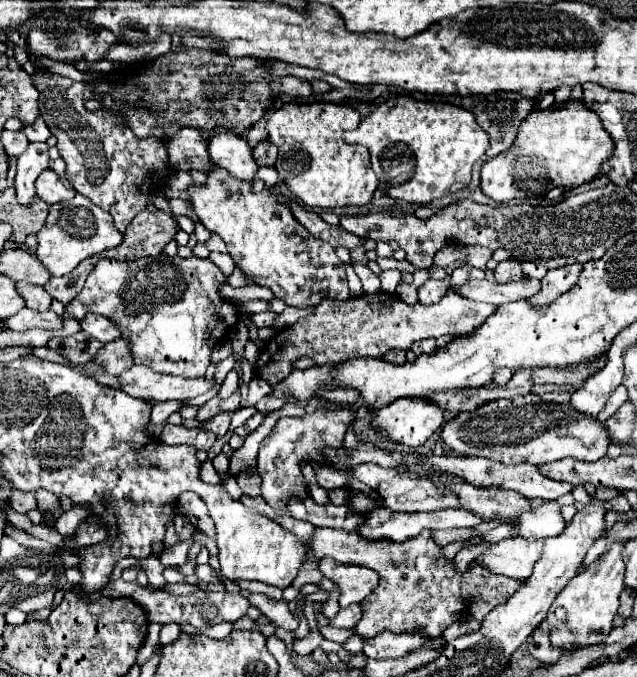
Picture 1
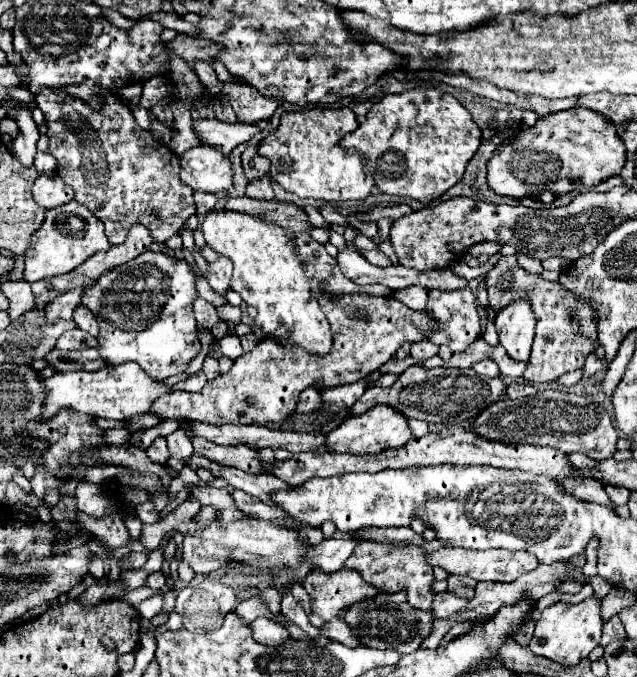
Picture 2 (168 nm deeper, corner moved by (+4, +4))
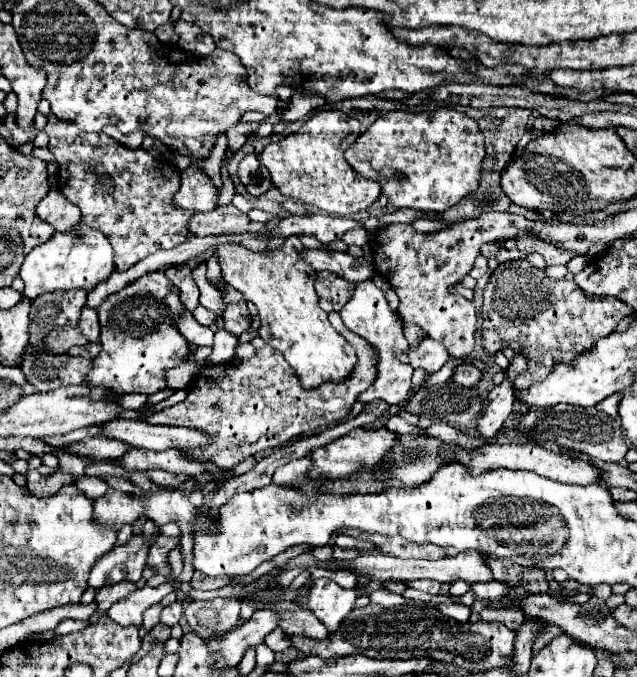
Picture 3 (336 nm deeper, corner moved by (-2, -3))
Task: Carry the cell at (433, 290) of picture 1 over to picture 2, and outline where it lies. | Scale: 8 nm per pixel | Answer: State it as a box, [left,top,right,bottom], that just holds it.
[392,285,428,311]

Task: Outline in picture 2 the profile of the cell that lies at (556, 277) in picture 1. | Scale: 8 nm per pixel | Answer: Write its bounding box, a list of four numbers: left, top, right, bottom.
[495,300,535,360]

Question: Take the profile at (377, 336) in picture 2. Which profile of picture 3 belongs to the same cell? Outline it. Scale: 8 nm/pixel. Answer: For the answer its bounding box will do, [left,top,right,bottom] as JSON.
[149,313,377,469]

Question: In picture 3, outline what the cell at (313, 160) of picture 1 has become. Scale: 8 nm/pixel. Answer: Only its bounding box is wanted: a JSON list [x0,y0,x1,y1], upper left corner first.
[259,111,381,217]

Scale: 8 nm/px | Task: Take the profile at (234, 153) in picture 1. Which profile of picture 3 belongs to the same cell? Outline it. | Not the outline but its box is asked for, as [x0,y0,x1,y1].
[173,165,219,213]

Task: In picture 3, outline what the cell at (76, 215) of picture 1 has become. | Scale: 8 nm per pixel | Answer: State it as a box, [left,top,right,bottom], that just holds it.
[21,225,115,299]

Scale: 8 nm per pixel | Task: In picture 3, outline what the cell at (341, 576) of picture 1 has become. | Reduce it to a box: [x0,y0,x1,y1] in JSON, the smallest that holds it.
[303,579,355,633]

